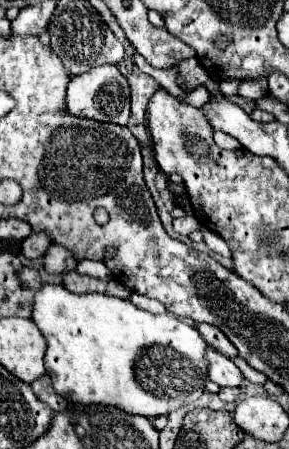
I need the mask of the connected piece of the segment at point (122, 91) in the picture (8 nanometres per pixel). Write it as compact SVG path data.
M104 64L104 66L92 68L90 72L86 72L82 76L70 78L68 94L66 94L66 110L72 116L126 126L128 118L130 118L130 86L128 86L126 78L120 74L118 66Z

